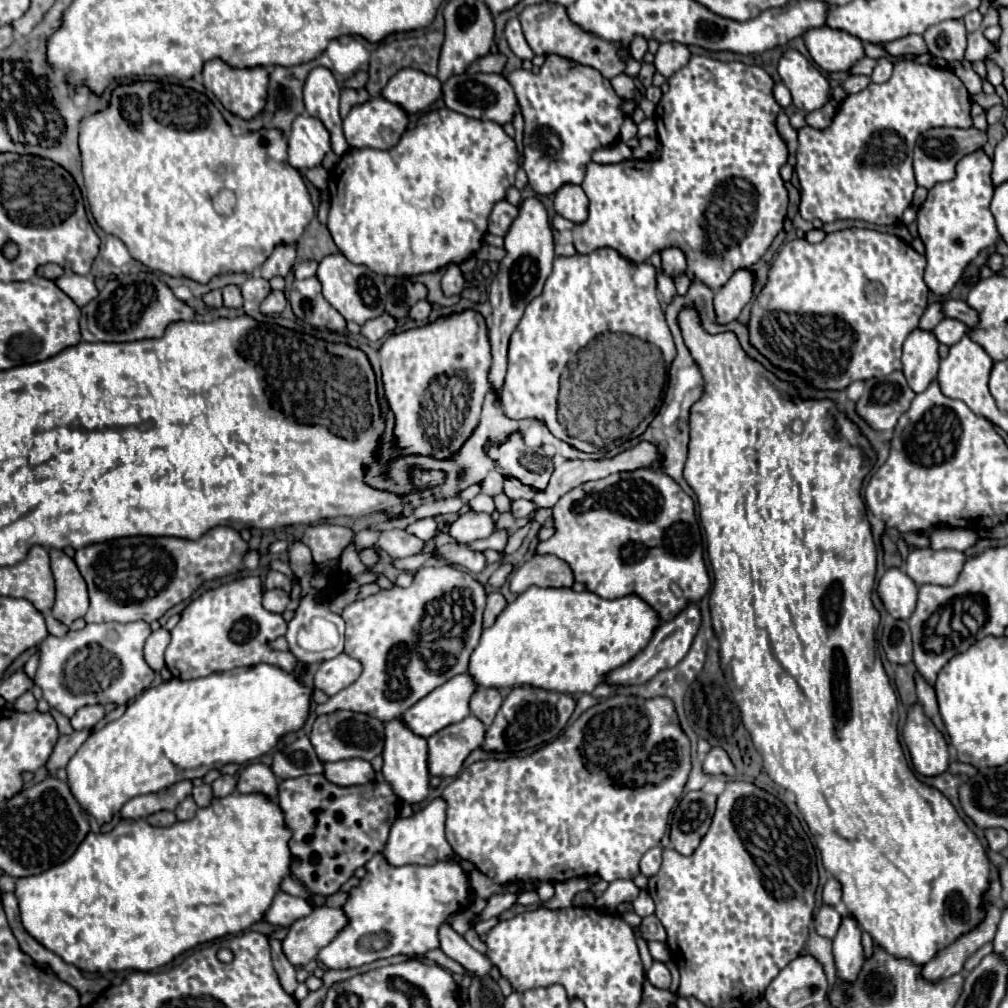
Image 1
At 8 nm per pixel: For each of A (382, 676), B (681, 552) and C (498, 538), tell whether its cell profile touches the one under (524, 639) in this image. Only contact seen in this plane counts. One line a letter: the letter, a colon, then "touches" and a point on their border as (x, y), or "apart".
A: touches (473, 649)
B: touches (625, 595)
C: apart

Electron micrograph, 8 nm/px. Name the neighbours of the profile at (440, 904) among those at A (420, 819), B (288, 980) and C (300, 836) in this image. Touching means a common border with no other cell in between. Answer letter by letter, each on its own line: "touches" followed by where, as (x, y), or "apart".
A: touches (417, 863)
B: apart
C: touches (371, 856)

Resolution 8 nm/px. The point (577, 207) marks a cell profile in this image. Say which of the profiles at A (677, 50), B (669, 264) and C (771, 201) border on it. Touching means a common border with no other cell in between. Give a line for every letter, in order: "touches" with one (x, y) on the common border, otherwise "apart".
A: apart
B: apart
C: touches (588, 204)

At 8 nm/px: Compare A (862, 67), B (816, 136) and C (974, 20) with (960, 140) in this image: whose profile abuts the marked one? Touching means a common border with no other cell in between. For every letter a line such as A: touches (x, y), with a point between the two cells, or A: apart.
A: apart
B: touches (923, 132)
C: apart

